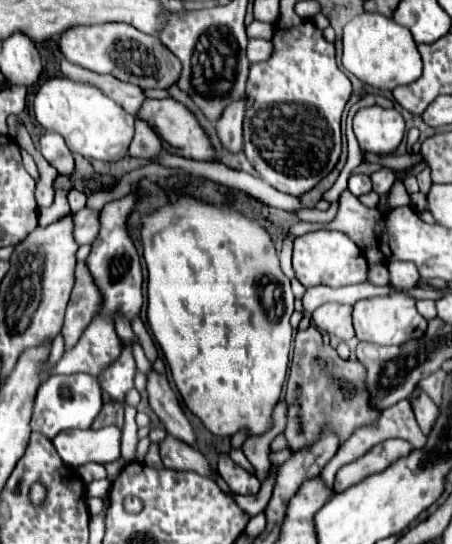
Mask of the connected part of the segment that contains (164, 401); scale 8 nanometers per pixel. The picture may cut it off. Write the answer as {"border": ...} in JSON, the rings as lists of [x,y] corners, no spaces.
{"border":[[[154,369],[148,373],[148,397],[150,397],[150,407],[160,417],[166,431],[172,437],[196,447],[194,427],[188,421],[186,413],[182,411],[176,393],[172,391],[166,375],[158,375]]]}

